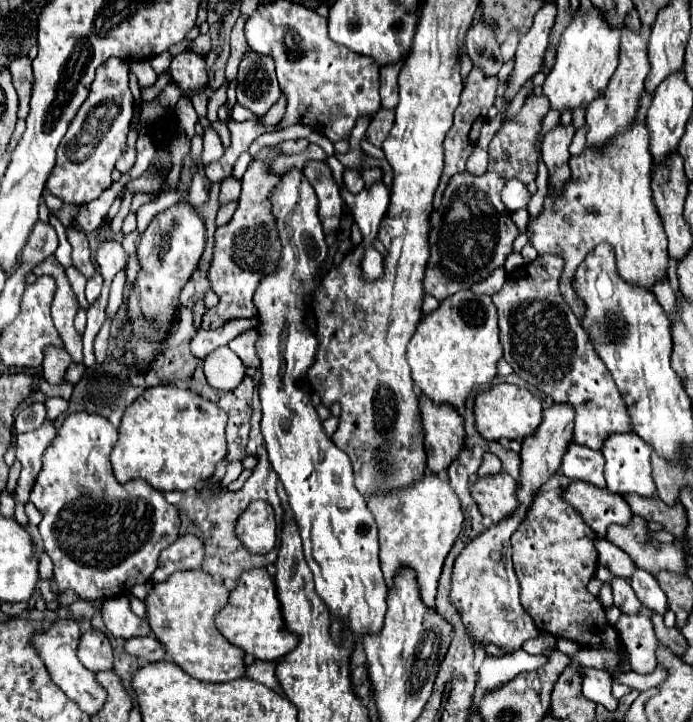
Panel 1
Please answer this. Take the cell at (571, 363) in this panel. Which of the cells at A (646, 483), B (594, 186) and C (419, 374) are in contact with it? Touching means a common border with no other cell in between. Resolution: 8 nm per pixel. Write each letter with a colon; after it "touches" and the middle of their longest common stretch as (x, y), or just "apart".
A: touches (612, 434)
B: touches (559, 282)
C: touches (498, 326)

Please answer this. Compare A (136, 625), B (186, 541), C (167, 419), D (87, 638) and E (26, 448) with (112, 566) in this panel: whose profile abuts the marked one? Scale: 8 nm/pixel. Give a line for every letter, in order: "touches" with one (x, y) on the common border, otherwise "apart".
A: touches (114, 595)
B: touches (160, 553)
C: touches (133, 478)
D: apart
E: touches (40, 466)

